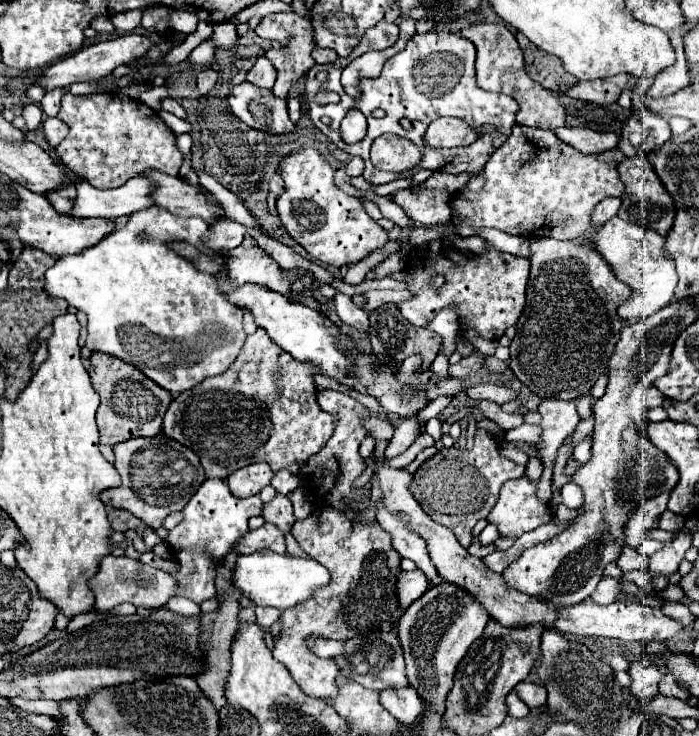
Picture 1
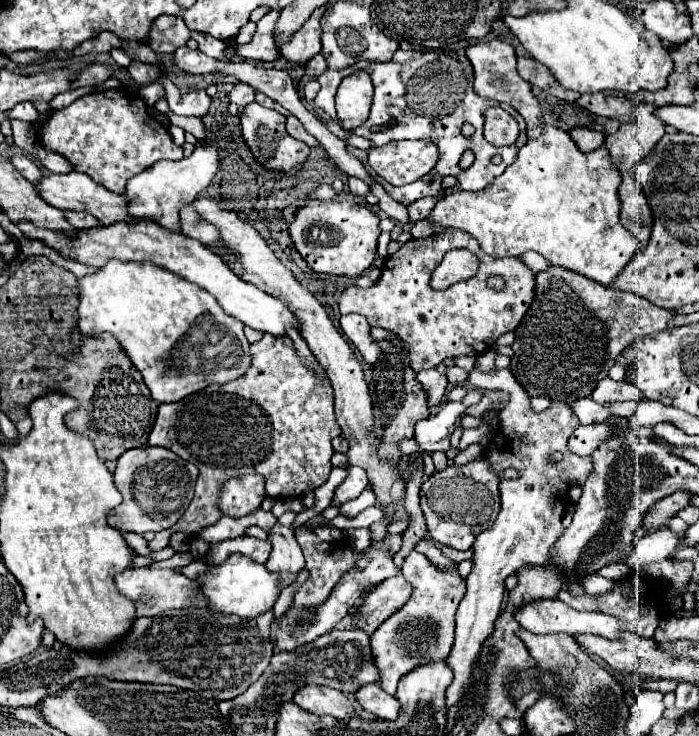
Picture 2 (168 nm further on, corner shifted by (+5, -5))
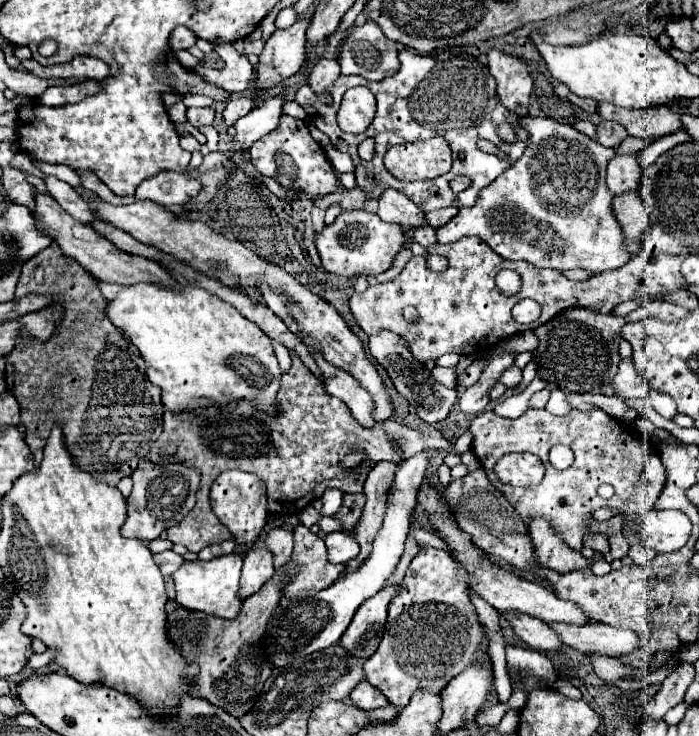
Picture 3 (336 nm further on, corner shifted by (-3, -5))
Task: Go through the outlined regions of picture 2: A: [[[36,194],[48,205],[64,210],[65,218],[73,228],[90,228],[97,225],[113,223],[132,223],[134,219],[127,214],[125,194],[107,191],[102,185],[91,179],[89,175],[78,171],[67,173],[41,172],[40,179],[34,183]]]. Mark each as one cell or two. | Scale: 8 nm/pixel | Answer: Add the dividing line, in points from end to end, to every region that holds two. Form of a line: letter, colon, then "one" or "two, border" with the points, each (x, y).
A: two, border (64, 210), (66, 208), (86, 210), (100, 223)

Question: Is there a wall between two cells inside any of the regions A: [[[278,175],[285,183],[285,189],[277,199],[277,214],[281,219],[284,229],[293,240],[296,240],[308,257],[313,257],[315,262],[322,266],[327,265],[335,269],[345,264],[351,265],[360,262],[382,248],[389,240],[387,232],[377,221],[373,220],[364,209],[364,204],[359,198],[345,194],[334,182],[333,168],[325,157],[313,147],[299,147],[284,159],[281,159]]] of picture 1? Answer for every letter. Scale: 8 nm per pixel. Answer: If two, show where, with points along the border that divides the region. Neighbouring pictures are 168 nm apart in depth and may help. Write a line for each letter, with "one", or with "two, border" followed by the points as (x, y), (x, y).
A: one

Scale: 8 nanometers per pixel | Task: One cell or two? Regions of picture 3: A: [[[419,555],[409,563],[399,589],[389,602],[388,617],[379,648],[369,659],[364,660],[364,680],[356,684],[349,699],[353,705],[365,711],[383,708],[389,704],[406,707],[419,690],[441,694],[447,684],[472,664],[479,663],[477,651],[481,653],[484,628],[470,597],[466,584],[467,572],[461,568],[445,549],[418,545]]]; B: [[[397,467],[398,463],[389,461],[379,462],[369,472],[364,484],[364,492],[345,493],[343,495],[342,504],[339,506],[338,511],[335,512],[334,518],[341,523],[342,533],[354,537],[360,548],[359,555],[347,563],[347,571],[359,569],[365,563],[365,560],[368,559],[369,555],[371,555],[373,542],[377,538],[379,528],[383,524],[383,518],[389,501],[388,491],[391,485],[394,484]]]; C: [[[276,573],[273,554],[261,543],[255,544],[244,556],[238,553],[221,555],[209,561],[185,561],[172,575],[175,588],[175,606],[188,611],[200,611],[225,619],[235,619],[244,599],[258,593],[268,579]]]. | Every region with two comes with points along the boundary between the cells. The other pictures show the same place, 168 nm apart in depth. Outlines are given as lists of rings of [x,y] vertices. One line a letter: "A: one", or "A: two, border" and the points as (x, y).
A: two, border (364, 680), (374, 686), (390, 703)
B: two, border (364, 492), (365, 502), (362, 513), (354, 527), (354, 536)
C: two, border (244, 556), (239, 570), (239, 582), (236, 593), (243, 600)

